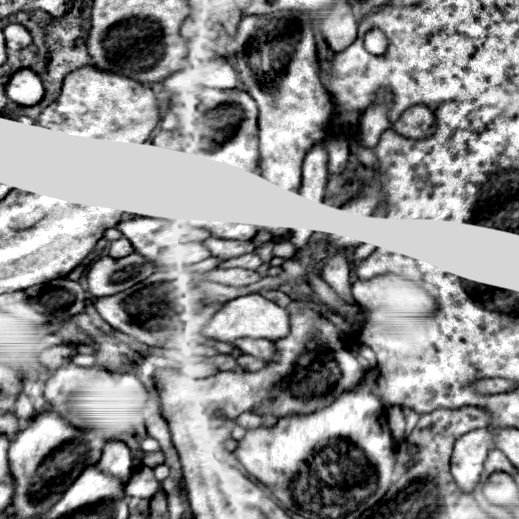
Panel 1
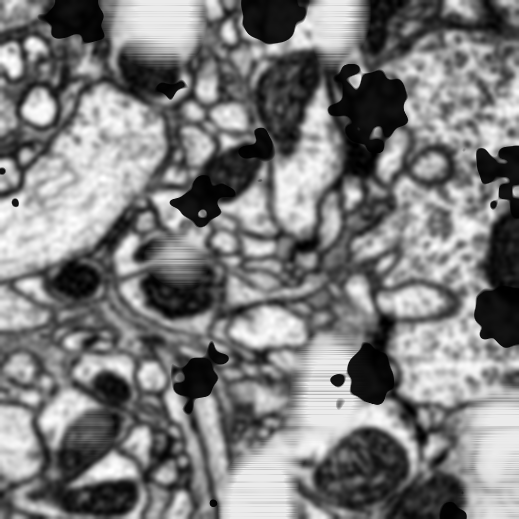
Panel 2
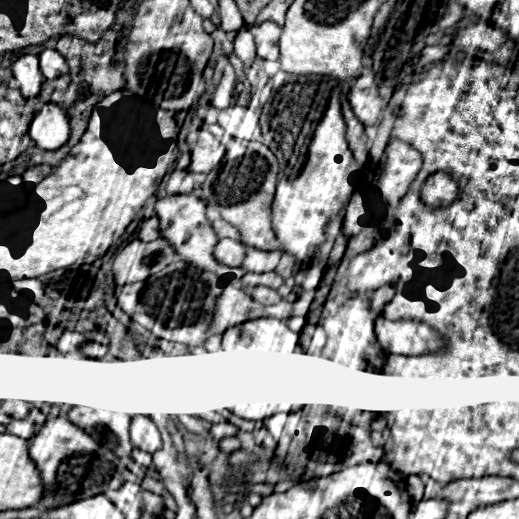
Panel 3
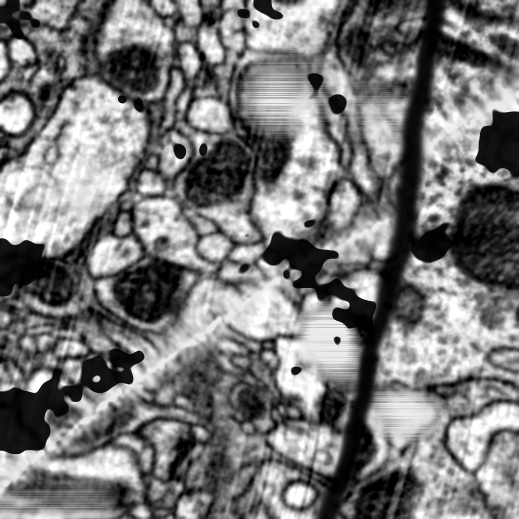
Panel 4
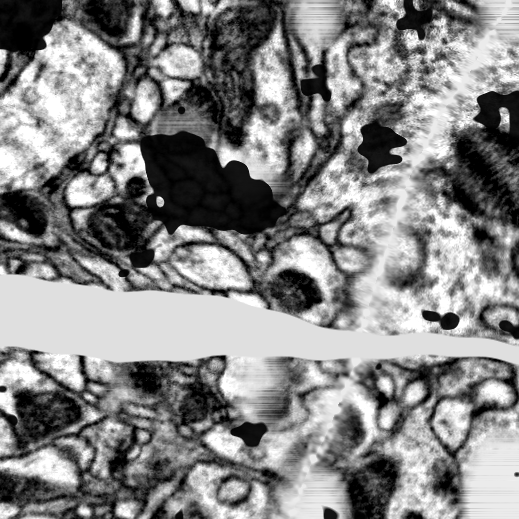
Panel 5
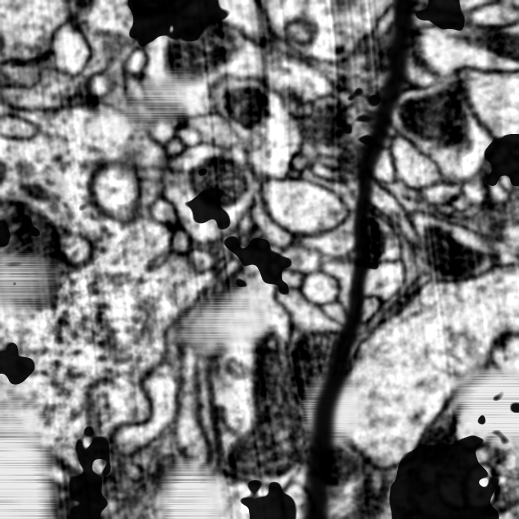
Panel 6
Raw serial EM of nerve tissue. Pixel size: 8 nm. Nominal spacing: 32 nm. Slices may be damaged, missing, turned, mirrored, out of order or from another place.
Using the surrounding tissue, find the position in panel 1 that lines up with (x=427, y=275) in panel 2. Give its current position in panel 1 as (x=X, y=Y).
(x=403, y=271)

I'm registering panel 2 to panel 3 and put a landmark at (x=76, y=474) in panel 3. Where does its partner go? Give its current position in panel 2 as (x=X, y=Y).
(x=85, y=438)

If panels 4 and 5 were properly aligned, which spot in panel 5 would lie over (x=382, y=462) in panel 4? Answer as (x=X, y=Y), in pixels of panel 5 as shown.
(x=371, y=443)

